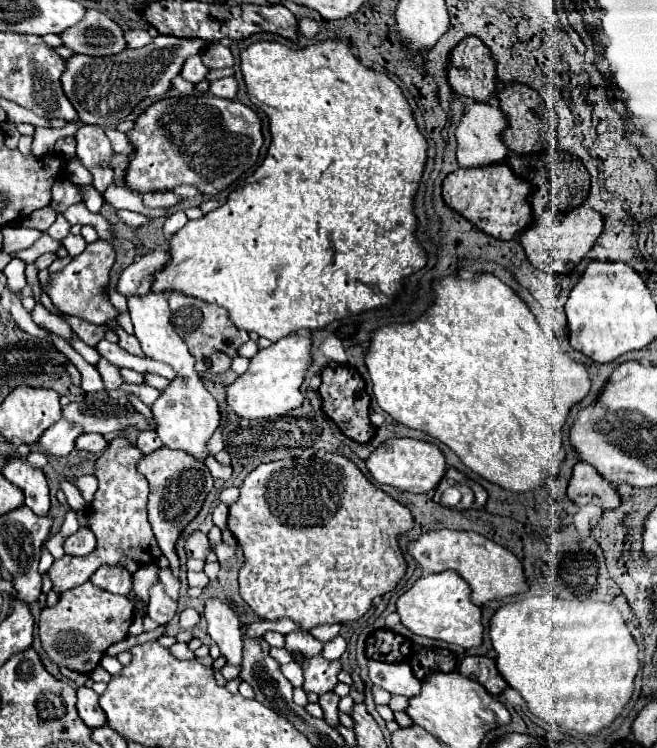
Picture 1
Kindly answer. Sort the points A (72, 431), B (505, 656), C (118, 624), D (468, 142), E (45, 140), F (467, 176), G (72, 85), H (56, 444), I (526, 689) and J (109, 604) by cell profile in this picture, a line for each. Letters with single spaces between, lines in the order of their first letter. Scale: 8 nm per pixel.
A H
B I
C J
D
E
F
G

